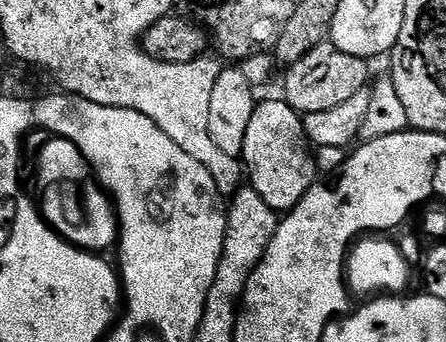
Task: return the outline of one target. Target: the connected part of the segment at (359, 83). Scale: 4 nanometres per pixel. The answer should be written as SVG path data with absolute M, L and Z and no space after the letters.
M332 42L313 48L286 71L285 94L283 100L298 114L323 112L351 100L356 92L366 89L371 78L368 61L349 53L343 53Z

